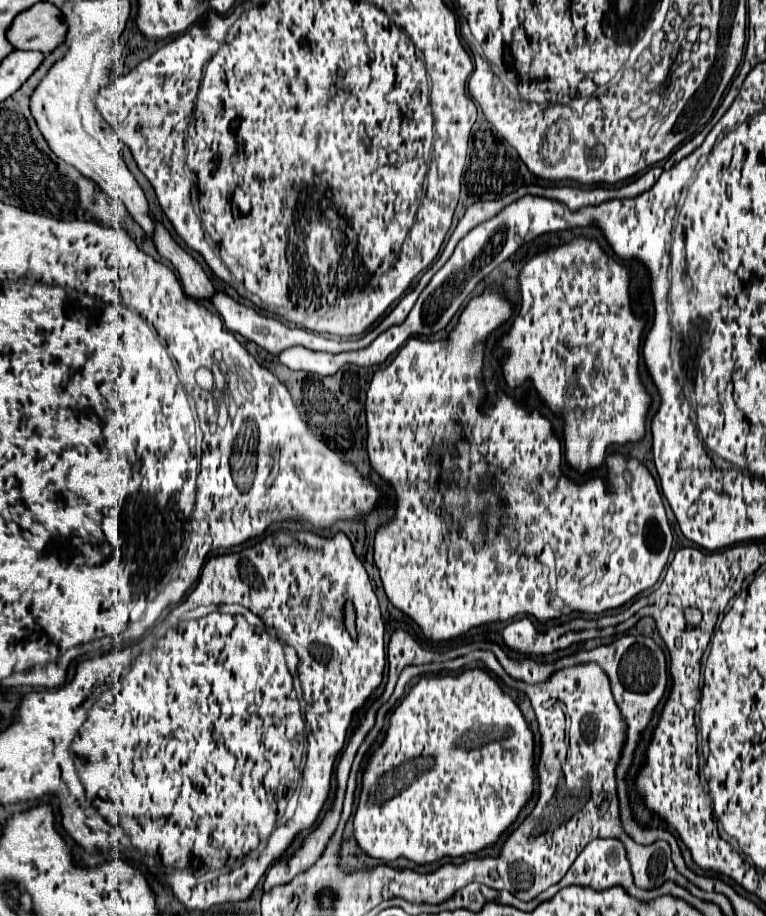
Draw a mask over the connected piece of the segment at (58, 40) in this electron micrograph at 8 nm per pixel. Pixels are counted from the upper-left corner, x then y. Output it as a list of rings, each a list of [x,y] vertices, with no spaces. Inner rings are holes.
[[[39,2],[15,18],[7,38],[17,50],[39,50],[49,54],[65,42],[67,30],[69,26],[61,10],[51,2]]]

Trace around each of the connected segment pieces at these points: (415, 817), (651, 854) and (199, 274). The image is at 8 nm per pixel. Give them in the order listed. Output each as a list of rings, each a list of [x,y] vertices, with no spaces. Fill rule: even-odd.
[[[469,668],[461,674],[445,674],[445,676],[421,676],[419,682],[401,698],[401,702],[393,708],[389,716],[389,728],[385,732],[383,742],[369,754],[369,760],[363,768],[361,778],[361,794],[359,804],[355,810],[353,826],[355,826],[355,842],[357,846],[371,858],[377,858],[385,864],[395,862],[397,858],[407,858],[415,862],[417,866],[433,864],[443,858],[459,858],[465,854],[475,854],[485,848],[493,848],[505,832],[517,822],[519,812],[525,808],[525,804],[533,798],[533,782],[535,782],[535,736],[519,710],[517,702],[503,692],[497,678],[491,676],[491,672],[481,668]]]
[[[623,830],[623,842],[627,844],[629,850],[629,862],[633,866],[633,876],[637,886],[641,888],[657,888],[665,880],[675,880],[677,884],[685,886],[691,890],[695,896],[703,896],[703,890],[697,888],[693,882],[689,882],[685,876],[681,876],[675,870],[675,864],[671,860],[671,846],[665,840],[657,840],[649,846],[641,846],[631,840],[631,836],[625,834]]]
[[[157,224],[155,228],[155,238],[153,238],[157,252],[167,258],[173,268],[179,272],[185,294],[195,298],[195,300],[211,300],[215,296],[215,288],[211,284],[211,280],[207,278],[205,270],[201,268],[201,264],[189,256],[173,238],[171,234],[165,230],[163,224]]]

